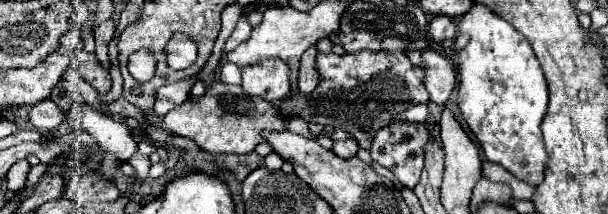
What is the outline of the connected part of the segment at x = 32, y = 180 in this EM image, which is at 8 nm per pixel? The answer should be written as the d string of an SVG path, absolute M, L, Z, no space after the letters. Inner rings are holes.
M46 164L32 166L32 168L30 168L30 172L28 172L28 178L26 178L26 186L24 186L24 190L26 190L26 188L32 188L32 186L40 180L40 176L46 172L46 168L48 168Z

